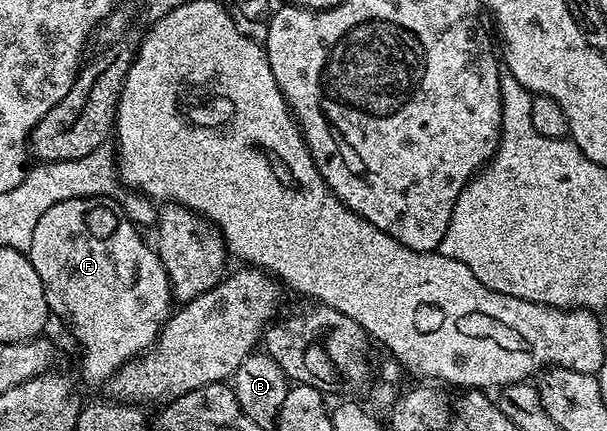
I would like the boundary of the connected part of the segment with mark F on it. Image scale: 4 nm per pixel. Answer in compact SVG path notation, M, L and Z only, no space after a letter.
M109 196L86 199L74 198L70 201L64 201L58 206L51 206L50 209L46 209L46 213L42 213L42 217L38 217L38 225L34 225L34 241L30 241L30 249L26 253L27 257L34 265L34 270L38 272L38 277L42 281L42 289L46 293L46 305L49 312L55 318L56 316L61 317L70 327L75 339L83 346L80 371L83 379L90 385L100 384L101 386L105 384L121 365L127 363L132 358L136 358L141 351L148 350L160 334L165 320L172 311L174 300L171 295L169 277L161 263L160 255L157 254L151 244L146 245L139 234L141 235L141 232L135 227L135 224L132 224L125 217L119 202Z

